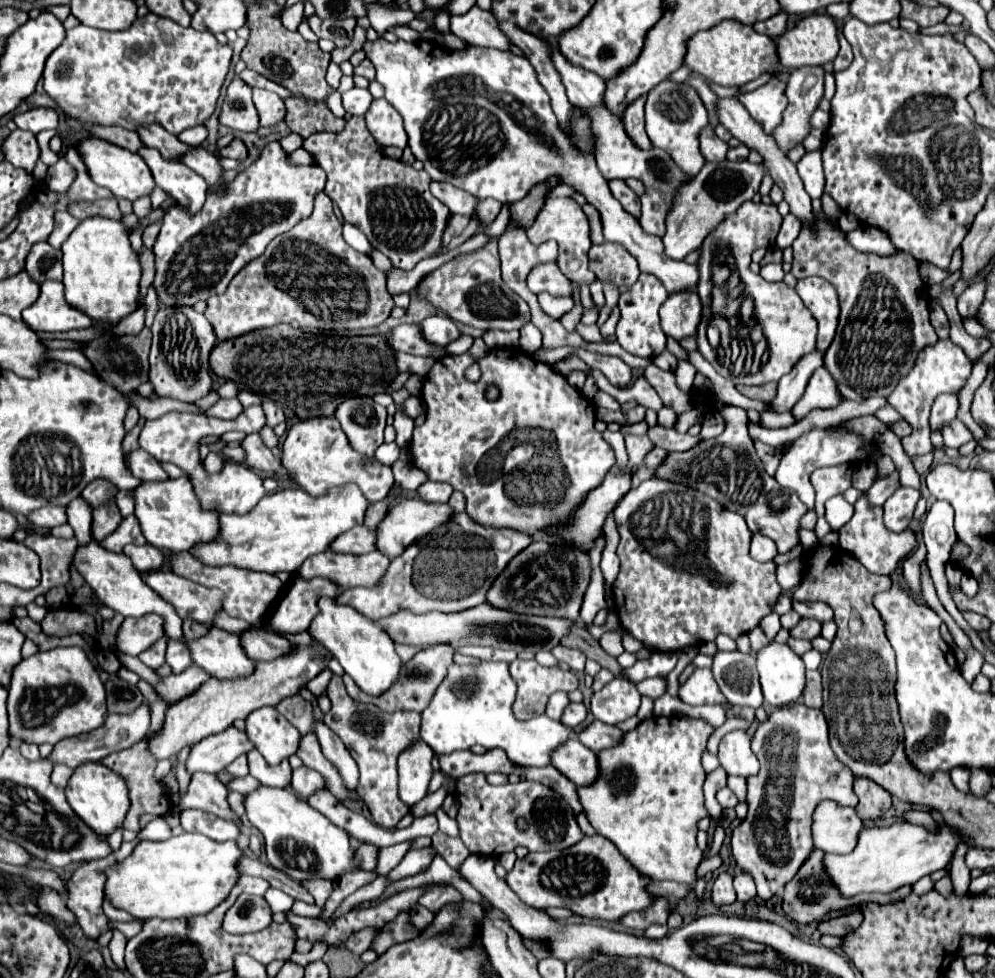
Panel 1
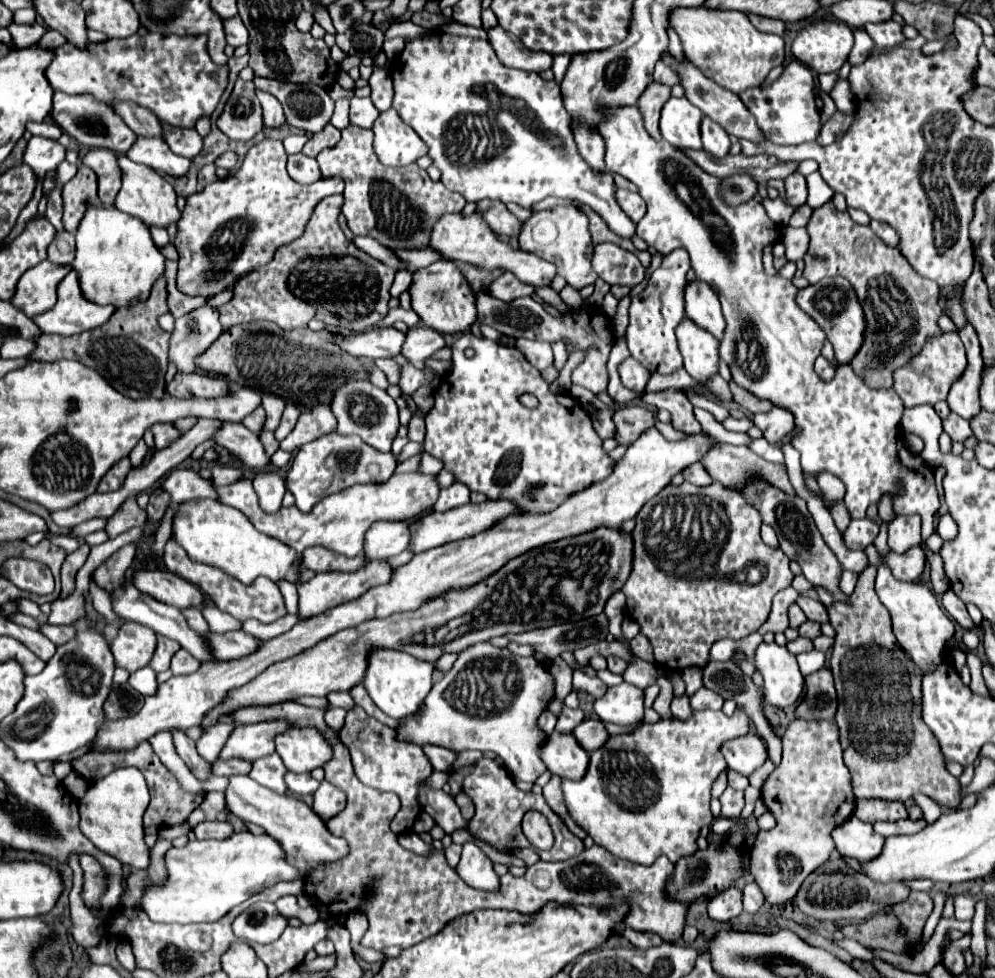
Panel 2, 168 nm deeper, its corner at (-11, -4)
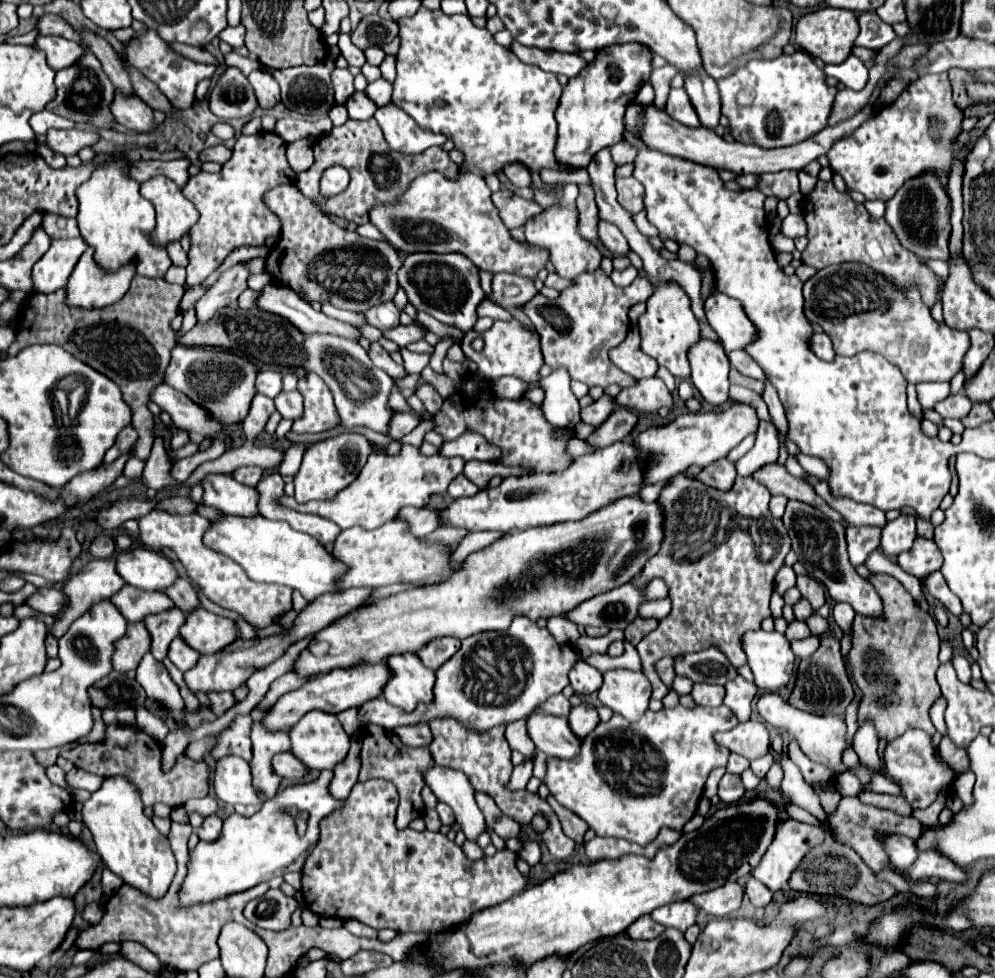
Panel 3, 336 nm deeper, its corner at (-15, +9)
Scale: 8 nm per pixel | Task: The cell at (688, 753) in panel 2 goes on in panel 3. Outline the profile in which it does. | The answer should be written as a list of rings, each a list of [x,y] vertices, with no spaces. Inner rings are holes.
[[[674,707],[644,713],[640,721],[628,721],[614,715],[610,721],[600,723],[588,737],[582,739],[580,757],[574,759],[548,759],[546,785],[558,803],[582,817],[598,837],[616,837],[630,843],[652,843],[662,827],[682,831],[682,827],[694,817],[698,801],[704,793],[704,783],[712,769],[726,767],[730,751],[718,745],[712,735],[716,731],[728,731],[736,723],[736,715],[726,707]]]

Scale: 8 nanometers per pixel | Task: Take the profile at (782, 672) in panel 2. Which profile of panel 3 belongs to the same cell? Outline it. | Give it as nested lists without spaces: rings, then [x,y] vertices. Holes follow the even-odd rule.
[[[748,631],[744,635],[744,653],[754,673],[758,689],[778,691],[786,687],[794,671],[794,653],[790,641],[778,631]]]

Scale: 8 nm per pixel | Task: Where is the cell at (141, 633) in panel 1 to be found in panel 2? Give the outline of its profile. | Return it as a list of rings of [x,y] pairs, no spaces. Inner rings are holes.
[[[124,622],[110,648],[114,654],[114,664],[118,668],[136,672],[148,666],[156,650],[156,634],[136,622]]]

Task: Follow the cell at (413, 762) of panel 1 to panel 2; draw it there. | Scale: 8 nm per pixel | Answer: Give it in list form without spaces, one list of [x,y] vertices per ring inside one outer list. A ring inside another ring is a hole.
[[[422,784],[420,786],[418,802],[420,802],[422,810],[426,814],[430,814],[434,818],[434,822],[446,834],[452,834],[454,830],[466,830],[466,832],[470,832],[468,829],[469,821],[460,814],[460,808],[456,806],[454,798],[448,796],[444,790],[430,790],[430,788],[426,788]],[[452,824],[454,824],[454,828],[450,828]]]

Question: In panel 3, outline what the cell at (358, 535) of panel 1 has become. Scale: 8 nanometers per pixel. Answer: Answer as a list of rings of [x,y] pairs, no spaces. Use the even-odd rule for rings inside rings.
[[[402,507],[398,513],[398,519],[408,523],[408,533],[414,537],[428,535],[430,531],[440,527],[440,517],[436,511],[426,509],[426,507]]]

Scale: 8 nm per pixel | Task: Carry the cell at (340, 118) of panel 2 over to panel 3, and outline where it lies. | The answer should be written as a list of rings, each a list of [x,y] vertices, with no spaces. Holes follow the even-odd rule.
[[[334,105],[328,115],[330,115],[330,119],[332,119],[334,125],[344,125],[348,121],[348,111],[346,111],[344,105]]]

